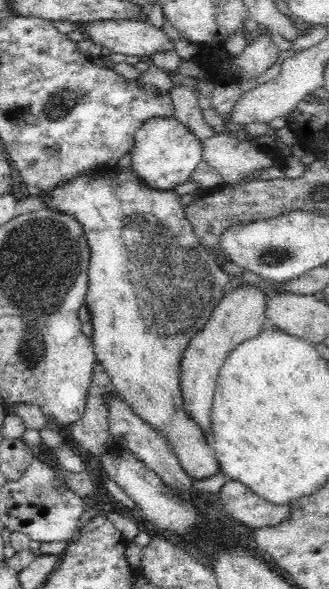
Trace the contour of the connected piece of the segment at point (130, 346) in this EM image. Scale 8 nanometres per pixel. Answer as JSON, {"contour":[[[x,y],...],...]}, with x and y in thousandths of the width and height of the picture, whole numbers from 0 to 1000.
{"contour":[[[353,282],[328,284],[289,294],[255,294],[252,297],[216,302],[210,307],[152,321],[149,324],[116,326],[131,334],[134,350],[170,360],[191,360],[222,367],[255,389],[267,418],[274,419],[274,448],[267,455],[267,496],[261,496],[258,518],[267,521],[274,548],[280,550],[280,572],[295,615],[334,637],[343,654],[356,659],[356,669],[368,679],[426,706],[438,716],[462,722],[486,739],[511,749],[511,757],[535,769],[535,778],[547,783],[547,791],[584,815],[620,815],[632,810],[650,812],[672,801],[653,766],[641,750],[623,742],[614,728],[559,698],[559,681],[553,681],[553,659],[547,652],[547,610],[553,596],[587,577],[596,564],[620,557],[620,550],[644,540],[650,523],[690,497],[687,489],[702,475],[699,467],[687,467],[675,455],[650,445],[650,436],[632,433],[629,423],[605,409],[590,394],[581,377],[568,372],[562,350],[547,343],[547,331],[535,324],[505,324],[450,317],[419,297],[407,295],[401,284],[359,287]]]}

